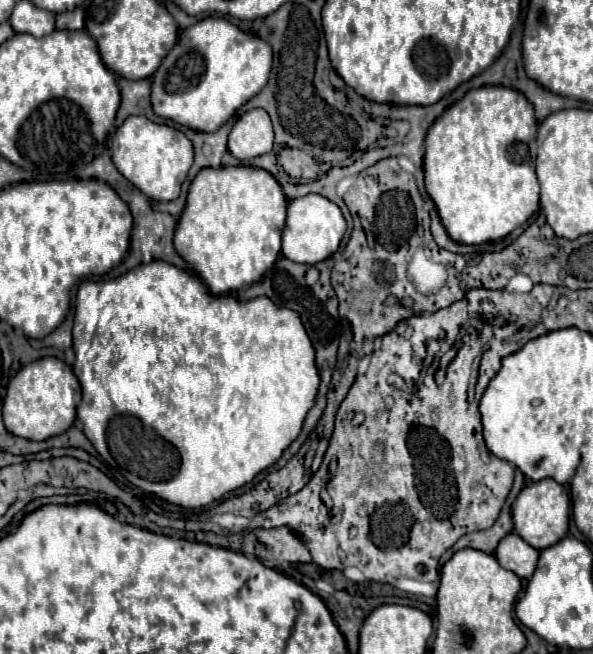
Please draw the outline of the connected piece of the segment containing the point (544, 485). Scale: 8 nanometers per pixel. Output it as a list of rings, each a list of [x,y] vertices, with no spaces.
[[[554,479],[528,483],[512,505],[512,521],[514,521],[514,533],[520,535],[534,549],[540,551],[550,545],[556,545],[560,539],[566,537],[570,523],[570,495],[566,487],[556,483]]]

